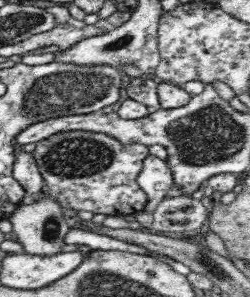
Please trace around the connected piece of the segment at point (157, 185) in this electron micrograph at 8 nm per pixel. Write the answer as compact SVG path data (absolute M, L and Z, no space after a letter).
M150 154L144 159L136 181L148 194L148 203L144 210L152 212L158 202L168 195L168 190L174 187L174 174L166 165L166 160Z

